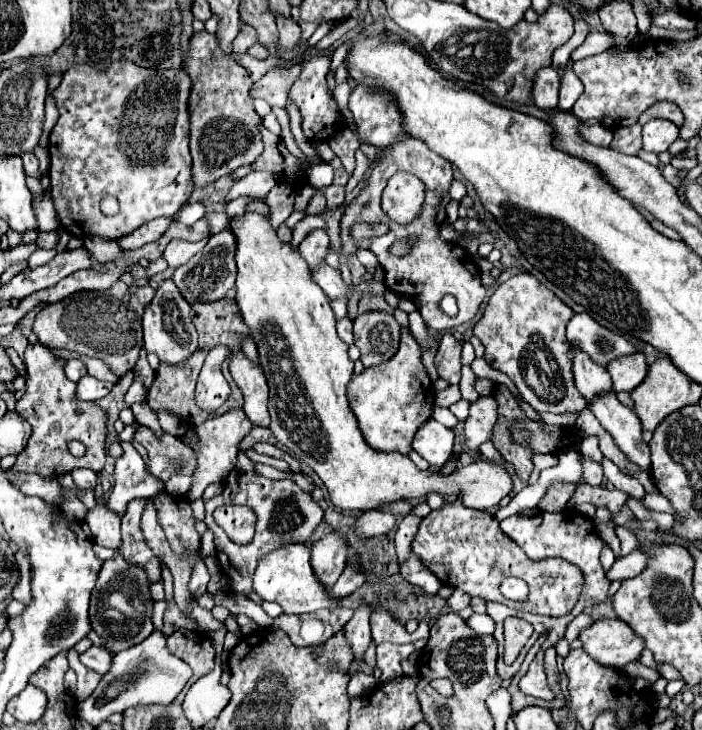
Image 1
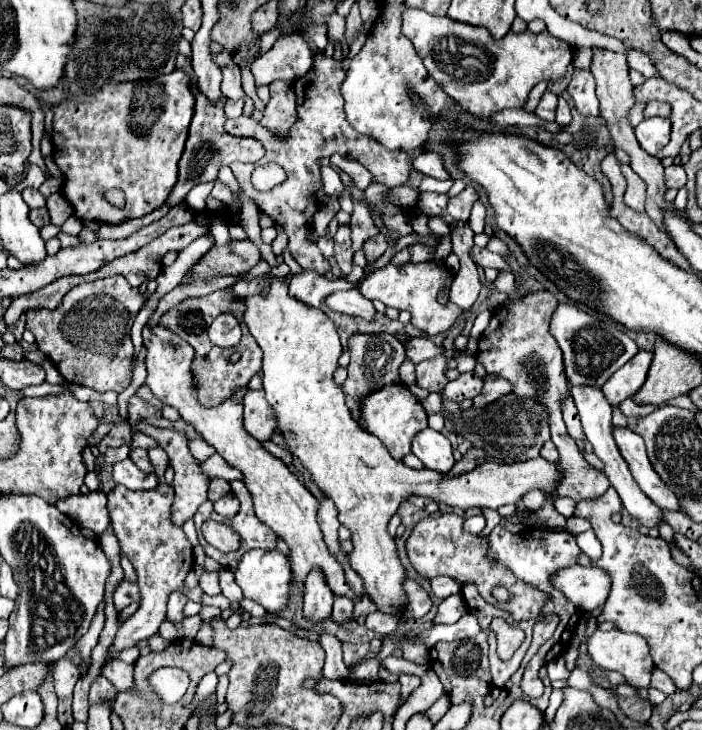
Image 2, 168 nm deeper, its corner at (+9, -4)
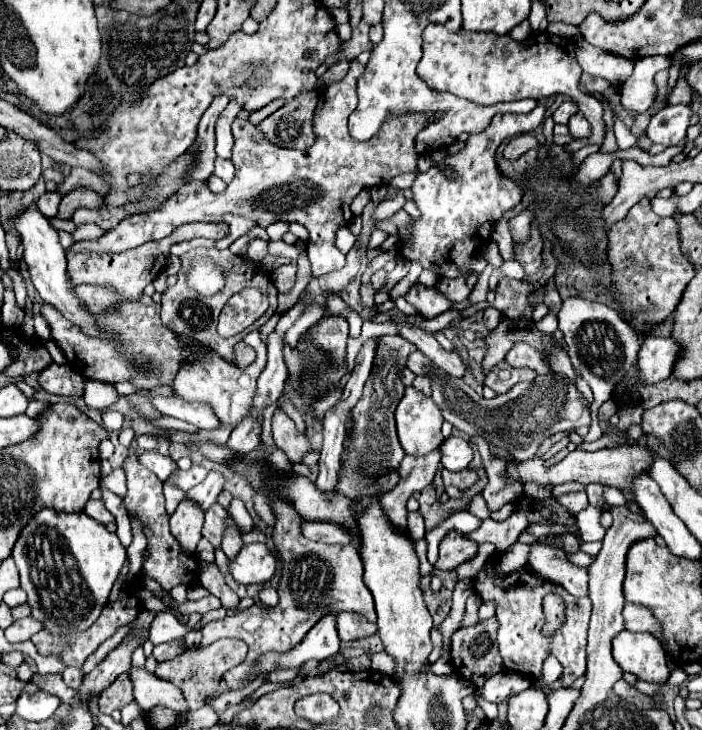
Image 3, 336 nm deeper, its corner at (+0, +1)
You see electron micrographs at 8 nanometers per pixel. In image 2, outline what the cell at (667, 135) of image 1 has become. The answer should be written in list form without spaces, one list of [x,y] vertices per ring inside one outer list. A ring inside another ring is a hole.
[[[662,117],[644,119],[634,131],[640,147],[650,155],[658,155],[658,151],[670,141],[670,121]]]

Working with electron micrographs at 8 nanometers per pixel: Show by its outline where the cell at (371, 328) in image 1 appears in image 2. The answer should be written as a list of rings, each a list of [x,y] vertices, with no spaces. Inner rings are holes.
[[[356,333],[348,339],[350,349],[350,365],[348,365],[348,379],[344,381],[342,389],[346,393],[346,403],[352,411],[352,415],[360,421],[358,413],[358,401],[362,395],[368,395],[370,391],[376,391],[388,383],[398,383],[398,367],[406,359],[404,345],[390,333]]]

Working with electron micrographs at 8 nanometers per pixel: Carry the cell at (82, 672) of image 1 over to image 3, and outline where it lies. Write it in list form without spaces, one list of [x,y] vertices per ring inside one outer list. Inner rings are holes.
[[[121,674],[98,699],[100,711],[111,714],[115,708],[123,708],[133,702],[133,684],[129,674]]]

